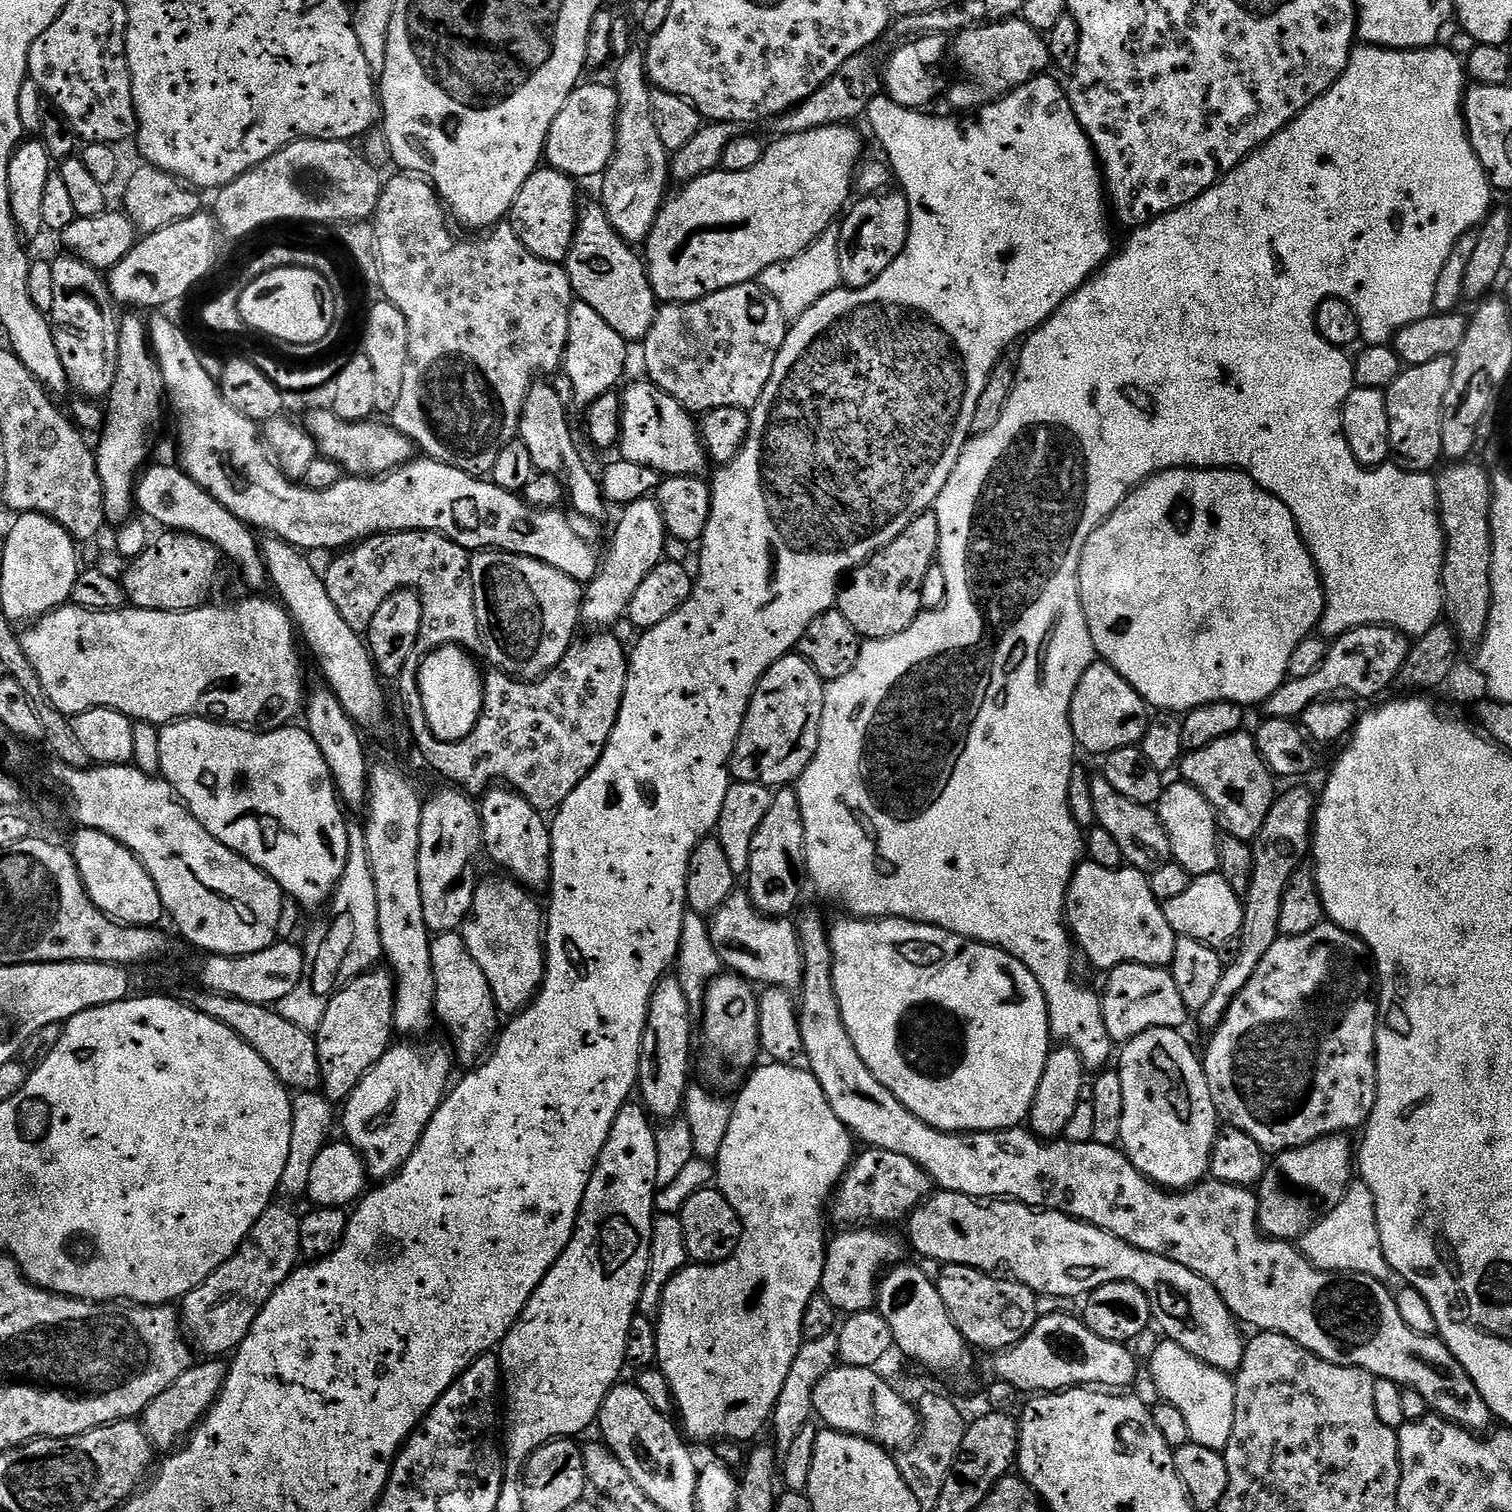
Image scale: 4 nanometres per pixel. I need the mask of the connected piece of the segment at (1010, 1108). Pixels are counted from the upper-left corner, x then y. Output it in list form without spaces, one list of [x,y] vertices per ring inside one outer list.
[[[844,918],[831,925],[828,937],[832,947],[832,969],[834,970],[834,990],[838,994],[838,1006],[842,1010],[842,1022],[846,1022],[846,1030],[850,1038],[854,1038],[854,1046],[858,1046],[858,1054],[862,1054],[862,1062],[922,1122],[943,1132],[1001,1132],[1003,1128],[1015,1128],[1023,1125],[1028,1119],[1028,1111],[1032,1109],[1034,1094],[1038,1090],[1038,1082],[1042,1082],[1042,1070],[1046,1070],[1048,1054],[1054,1044],[1054,1037],[1048,1026],[1048,1003],[1042,994],[1042,986],[1038,986],[1038,978],[1018,962],[1010,954],[989,944],[979,944],[976,940],[967,940],[944,928],[935,928],[929,924],[915,924],[912,920],[899,918]]]

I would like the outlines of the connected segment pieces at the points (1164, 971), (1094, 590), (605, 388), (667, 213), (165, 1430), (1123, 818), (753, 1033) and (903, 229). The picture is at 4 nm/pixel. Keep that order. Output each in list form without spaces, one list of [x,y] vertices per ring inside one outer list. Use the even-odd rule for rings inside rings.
[[[1119,964],[1107,973],[1108,981],[1102,987],[1104,1021],[1110,1038],[1123,1046],[1151,1028],[1183,1029],[1190,1019],[1186,1002],[1174,986],[1174,978],[1168,968],[1155,968],[1145,964]]]
[[[1167,468],[1166,471],[1156,473],[1155,476],[1137,486],[1118,506],[1118,510],[1114,510],[1114,514],[1110,514],[1108,519],[1094,530],[1094,534],[1090,534],[1080,559],[1080,601],[1084,607],[1086,626],[1090,630],[1090,638],[1096,647],[1097,657],[1114,670],[1118,670],[1118,674],[1122,674],[1122,678],[1126,678],[1126,682],[1130,682],[1132,689],[1144,699],[1149,709],[1159,710],[1164,714],[1183,714],[1193,712],[1198,706],[1206,706],[1214,702],[1234,702],[1245,706],[1263,705],[1264,701],[1270,698],[1270,694],[1274,694],[1274,690],[1278,690],[1284,685],[1286,669],[1290,662],[1290,654],[1294,654],[1294,646],[1298,646],[1298,642],[1302,642],[1317,631],[1320,619],[1324,616],[1324,583],[1320,580],[1320,572],[1316,569],[1312,555],[1308,552],[1308,547],[1305,546],[1288,507],[1278,498],[1274,498],[1274,494],[1259,488],[1245,472],[1230,468]]]
[[[573,303],[570,310],[570,330],[568,344],[564,347],[562,372],[568,375],[572,383],[572,396],[581,406],[592,404],[602,394],[613,391],[616,383],[624,376],[624,363],[628,360],[629,341],[618,334],[602,319],[594,306]]]
[[[831,124],[830,126],[822,126],[818,130],[806,130],[806,134],[781,136],[773,139],[773,144],[769,143],[765,147],[758,166],[750,166],[750,170],[742,170],[741,172],[725,172],[723,170],[708,172],[696,180],[687,181],[681,187],[684,189],[677,196],[669,195],[665,199],[664,205],[661,206],[659,214],[656,215],[656,221],[648,235],[646,247],[643,249],[645,252],[642,252],[648,270],[648,280],[652,283],[657,301],[664,304],[689,304],[692,300],[700,300],[718,290],[726,290],[730,286],[753,283],[770,266],[774,266],[778,262],[786,262],[790,258],[802,254],[802,250],[811,246],[826,229],[833,227],[834,221],[845,211],[846,205],[849,203],[848,195],[850,197],[853,195],[854,169],[862,160],[860,151],[863,150],[864,144],[854,129],[855,127],[846,124]]]
[[[208,1358],[205,1361],[205,1364],[193,1363],[192,1368],[186,1370],[186,1374],[178,1378],[178,1382],[174,1382],[174,1386],[162,1390],[162,1394],[158,1394],[158,1398],[154,1398],[154,1402],[144,1408],[142,1427],[153,1449],[172,1450],[183,1445],[220,1397],[224,1380],[228,1377],[228,1368],[220,1365],[221,1361],[216,1358]]]
[[[1102,774],[1091,777],[1094,798],[1094,814],[1096,823],[1101,828],[1110,830],[1114,842],[1122,849],[1125,861],[1131,867],[1141,870],[1151,870],[1169,863],[1172,860],[1170,838],[1166,838],[1166,830],[1162,826],[1160,817],[1149,805],[1130,802],[1130,798],[1122,798],[1114,786]]]
[[[721,974],[704,989],[704,1060],[716,1072],[729,1068],[732,1072],[747,1073],[757,1063],[756,1055],[761,1055],[758,996],[752,991],[753,985],[735,974]]]
[[[885,190],[878,196],[857,199],[857,204],[853,203],[839,221],[838,270],[841,285],[845,288],[870,286],[870,282],[874,282],[874,278],[878,278],[886,266],[893,264],[906,246],[908,200],[899,191],[892,191]]]

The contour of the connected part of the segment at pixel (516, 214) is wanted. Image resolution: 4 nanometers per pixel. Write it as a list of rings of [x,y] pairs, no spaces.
[[[541,166],[526,178],[522,190],[518,190],[518,198],[512,203],[510,223],[526,250],[539,260],[548,260],[551,264],[567,261],[578,219],[576,187],[578,184],[573,177]]]

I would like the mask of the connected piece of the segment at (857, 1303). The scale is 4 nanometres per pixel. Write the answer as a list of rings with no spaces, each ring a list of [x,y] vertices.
[[[860,1226],[855,1230],[844,1230],[827,1241],[824,1253],[824,1273],[820,1292],[840,1314],[869,1311],[878,1300],[878,1281],[883,1270],[899,1265],[905,1259],[903,1239],[891,1236],[891,1231],[877,1230],[872,1226]]]

